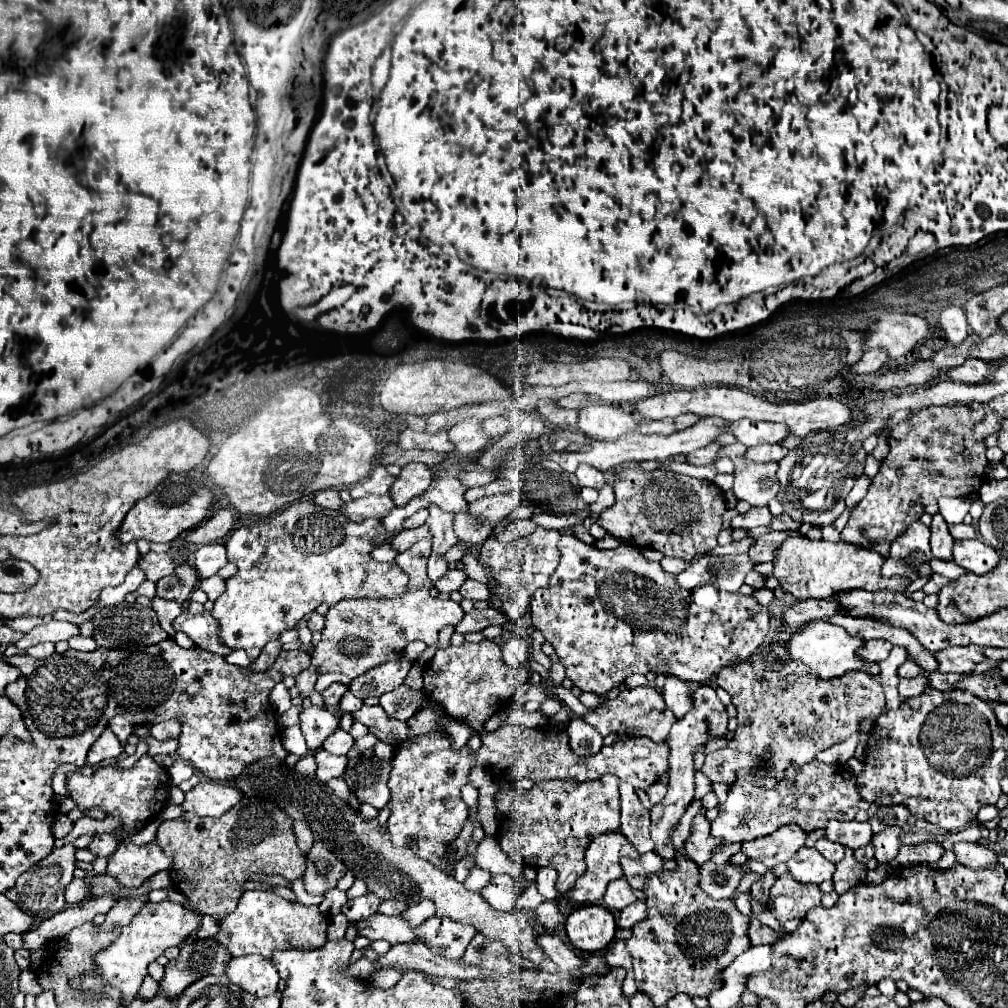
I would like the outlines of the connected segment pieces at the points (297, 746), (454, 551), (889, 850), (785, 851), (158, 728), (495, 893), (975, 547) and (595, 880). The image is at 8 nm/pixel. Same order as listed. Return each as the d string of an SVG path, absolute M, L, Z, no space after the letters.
M293 726L293 728L287 728L283 732L283 748L289 752L289 754L295 754L295 756L305 756L307 754L307 744L303 740L303 734L299 732L299 726Z
M457 542L453 548L449 548L449 552L445 554L445 560L447 562L459 562L467 552L469 552L469 546L463 542Z
M893 826L871 838L871 844L875 846L875 858L879 862L891 862L899 854L899 848L901 848L899 834L901 834L901 828Z
M787 824L769 836L743 842L741 852L751 860L763 862L767 868L775 868L777 864L787 862L805 844L805 838L807 834L797 824Z
M167 720L151 726L151 736L155 740L169 740L169 738L179 738L181 724L177 720Z
M499 874L499 876L493 876L491 884L481 890L481 896L495 910L511 912L517 906L517 898L519 898L519 892L521 892L519 890L521 884L523 884L521 878L513 878L509 874Z
M959 540L955 542L953 560L969 572L987 574L1001 562L1001 556L981 540Z
M617 830L617 832L605 832L603 836L597 836L595 840L591 840L591 844L587 846L585 852L585 862L587 862L587 872L575 882L575 888L567 894L571 898L573 904L585 906L585 904L599 904L603 900L605 888L611 880L617 880L623 876L619 858L621 856L629 856L629 858L637 858L639 852L635 850L635 846Z

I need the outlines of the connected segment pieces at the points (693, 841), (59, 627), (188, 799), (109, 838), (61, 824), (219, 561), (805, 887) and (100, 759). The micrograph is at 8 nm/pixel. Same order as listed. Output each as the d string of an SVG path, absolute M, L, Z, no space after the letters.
M703 814L695 816L693 826L691 826L691 836L685 840L685 852L687 852L687 856L693 862L703 864L703 862L711 860L711 852L717 846L719 846L719 840L711 838L711 834L709 834L709 820Z
M51 620L47 624L41 624L41 626L35 626L31 632L27 632L21 640L15 642L17 648L21 650L27 650L29 646L33 644L39 644L39 642L59 642L59 640L69 640L71 636L79 634L79 628L75 624L69 624L69 622L59 622L59 620Z
M205 780L191 788L189 792L185 792L185 802L181 806L183 810L195 812L199 816L219 818L239 802L239 796L241 792L229 784Z
M95 834L95 838L91 840L91 844L87 846L95 856L111 856L117 846L119 846L119 836L113 836L113 834Z
M59 814L57 822L53 824L53 834L55 834L55 838L65 838L71 828L73 828L73 822L65 814Z
M219 542L207 544L195 552L195 570L199 572L201 578L209 578L217 574L217 570L225 564L227 564L225 544L219 544Z
M785 872L775 880L769 892L769 910L773 916L783 924L787 920L801 920L805 918L809 908L815 908L821 904L823 892L817 884L803 884L797 882L791 872Z
M105 728L103 734L99 736L99 740L95 740L95 744L89 748L87 762L89 764L103 764L113 758L119 758L121 754L123 754L123 746L119 744L117 736L109 728Z

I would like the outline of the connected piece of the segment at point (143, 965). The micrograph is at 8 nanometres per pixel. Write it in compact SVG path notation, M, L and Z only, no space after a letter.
M171 900L157 904L147 902L143 910L133 916L131 924L123 926L115 942L93 954L95 972L101 976L103 986L111 986L121 992L123 1006L131 1004L143 984L143 978L147 976L147 966L155 962L167 950L167 946L179 946L199 924L201 916L193 910L185 910L181 904L175 904Z

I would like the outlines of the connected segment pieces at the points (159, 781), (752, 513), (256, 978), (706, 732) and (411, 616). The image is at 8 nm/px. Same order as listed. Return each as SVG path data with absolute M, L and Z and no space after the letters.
M141 756L133 768L127 770L117 770L113 766L103 766L91 776L83 774L71 774L67 782L69 796L77 802L79 808L89 808L89 806L101 806L107 814L119 816L121 818L121 828L125 832L115 832L119 836L131 834L131 830L139 824L151 822L159 812L167 806L167 790L171 788L169 782L169 772L167 768L159 766L151 756Z
M751 508L749 512L745 512L745 514L739 514L739 516L735 516L733 520L731 520L731 526L733 528L757 528L757 526L769 526L769 522L771 522L771 512L769 512L769 508Z
M241 956L239 960L231 960L225 972L233 984L245 988L253 996L271 996L277 992L279 974L275 966L263 956Z
M699 686L693 692L693 710L677 720L671 728L671 734L667 738L667 744L671 748L669 752L669 792L663 798L663 804L653 806L650 812L651 819L651 838L655 842L653 852L659 854L663 860L671 860L675 856L675 848L669 840L669 832L671 828L679 822L679 816L683 816L687 804L693 800L693 792L695 792L695 768L693 768L693 752L707 744L711 738L715 736L725 736L727 734L727 710L725 706L719 702L717 694L711 686Z
M423 538L417 544L413 544L411 548L407 548L403 554L397 554L395 564L409 576L409 586L407 586L405 594L395 596L395 598L355 598L355 600L345 598L345 600L341 600L341 602L337 602L335 606L329 608L329 612L325 616L325 628L321 632L321 642L315 646L315 650L311 654L311 666L295 676L295 686L301 690L303 698L309 696L309 690L313 688L315 680L321 674L325 674L325 672L343 672L349 678L357 678L363 672L367 672L369 668L373 668L375 664L383 664L387 660L395 660L395 656L401 656L401 650L411 640L421 640L427 646L435 644L437 634L439 634L441 628L455 626L463 618L465 612L463 612L459 603L450 599L434 598L429 593L433 584L425 576L425 564L427 564L427 558L431 554L431 542L433 542L431 538Z

